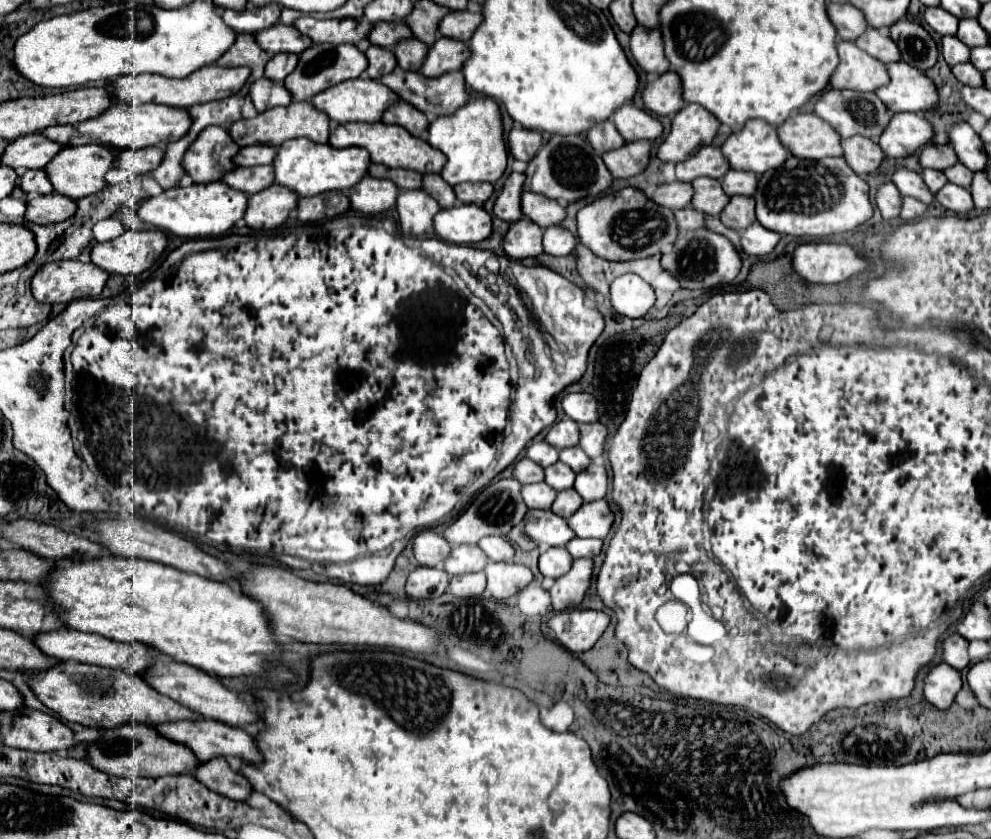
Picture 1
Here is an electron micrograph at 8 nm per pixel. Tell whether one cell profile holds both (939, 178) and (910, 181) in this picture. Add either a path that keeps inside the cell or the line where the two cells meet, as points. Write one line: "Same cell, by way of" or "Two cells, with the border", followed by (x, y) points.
Two cells, with the border (921, 174), (922, 178), (924, 179), (924, 182), (926, 183), (926, 186), (928, 186), (928, 188), (935, 195)

